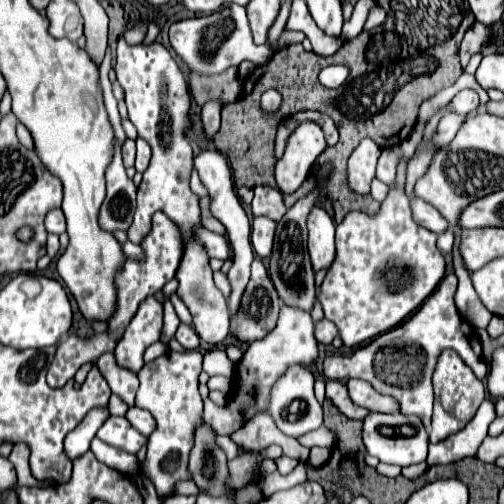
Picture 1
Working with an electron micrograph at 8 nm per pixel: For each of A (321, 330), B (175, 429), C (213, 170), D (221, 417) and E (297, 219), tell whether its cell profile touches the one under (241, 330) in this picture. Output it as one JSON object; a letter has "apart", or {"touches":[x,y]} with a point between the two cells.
{"A":"apart","B":"apart","C":{"touches":[245,286]},"D":{"touches":[269,331]},"E":{"touches":[273,283]}}

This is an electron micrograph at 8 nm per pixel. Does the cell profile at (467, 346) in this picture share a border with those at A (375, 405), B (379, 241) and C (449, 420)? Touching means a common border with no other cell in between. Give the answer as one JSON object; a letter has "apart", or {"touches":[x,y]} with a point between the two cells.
{"A":{"touches":[377,391]},"B":{"touches":[403,321]},"C":{"touches":[432,374]}}

